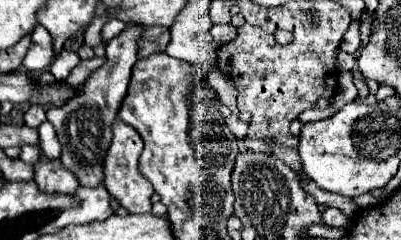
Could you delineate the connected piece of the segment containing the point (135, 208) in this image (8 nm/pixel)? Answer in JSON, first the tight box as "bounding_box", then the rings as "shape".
{"bounding_box":[102,120,154,214],"shape":[[[116,120],[112,124],[112,142],[110,142],[106,158],[102,162],[104,186],[130,214],[144,214],[144,212],[150,212],[150,208],[152,208],[150,196],[154,194],[154,188],[152,188],[152,184],[148,184],[148,180],[144,180],[144,176],[138,170],[140,152],[142,152],[140,134],[136,134],[136,130],[130,128],[128,124],[124,124],[122,120]]]}

